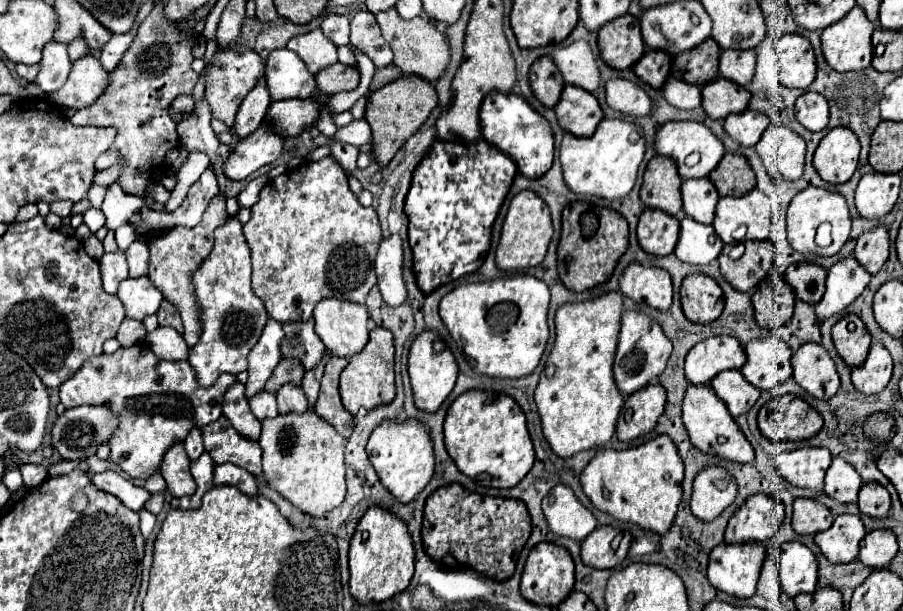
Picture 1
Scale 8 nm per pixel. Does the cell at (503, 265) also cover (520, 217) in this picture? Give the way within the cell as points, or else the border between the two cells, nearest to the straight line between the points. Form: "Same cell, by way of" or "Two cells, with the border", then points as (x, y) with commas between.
Same cell, by way of (501, 262)

